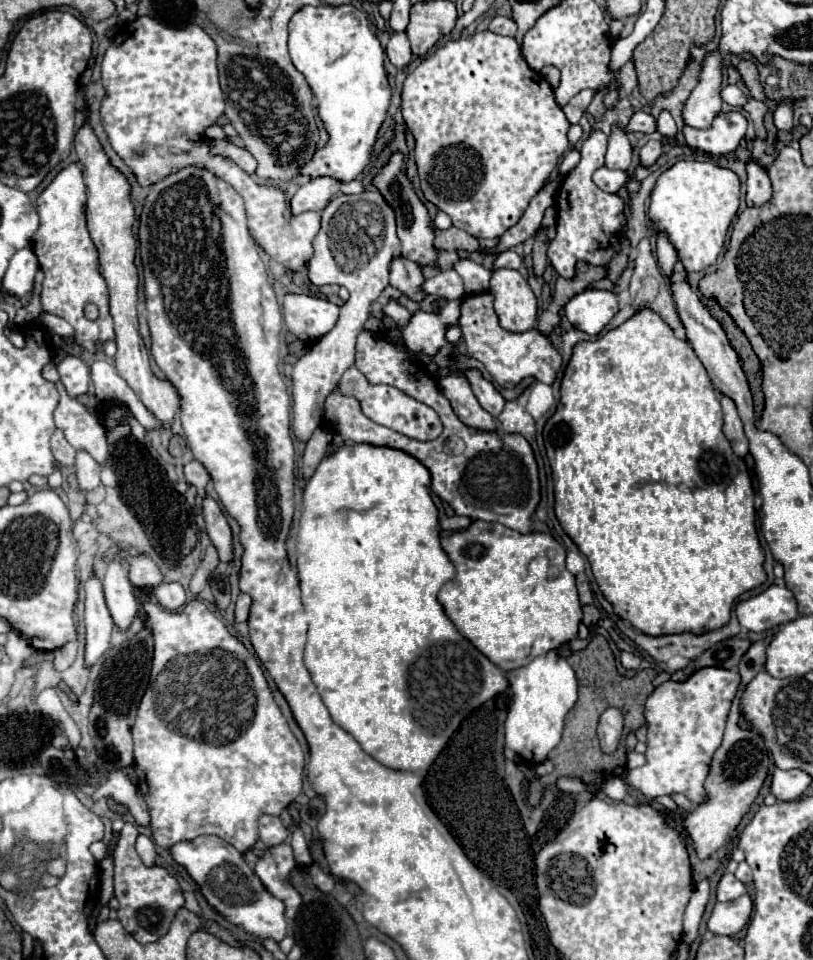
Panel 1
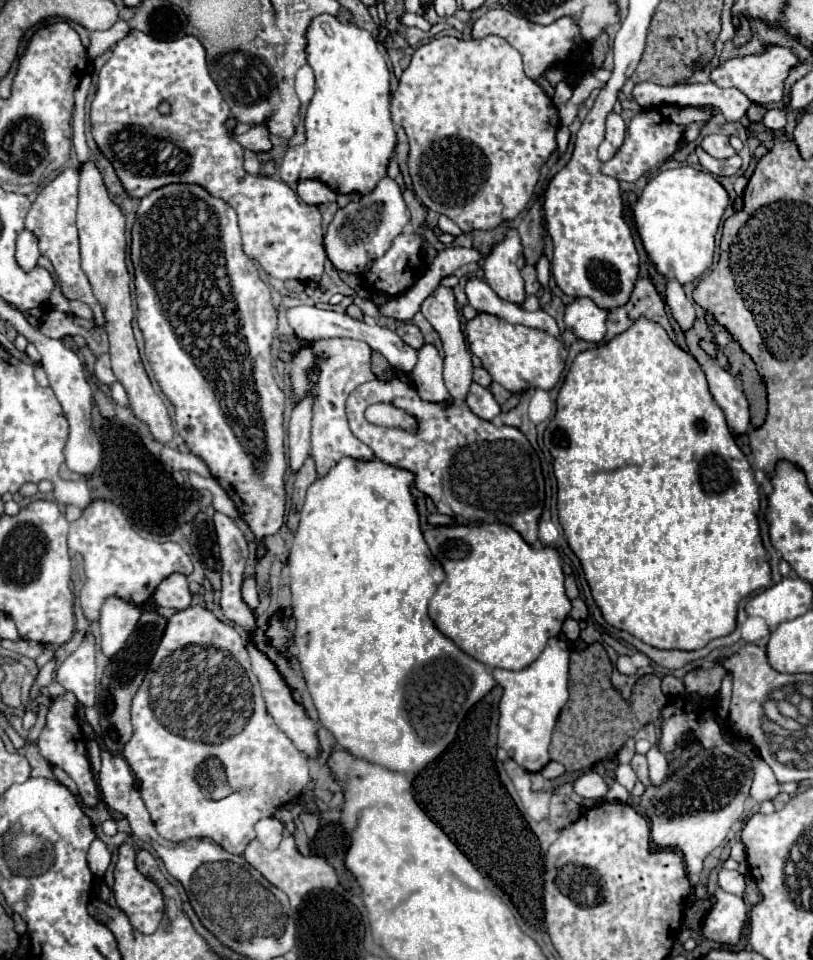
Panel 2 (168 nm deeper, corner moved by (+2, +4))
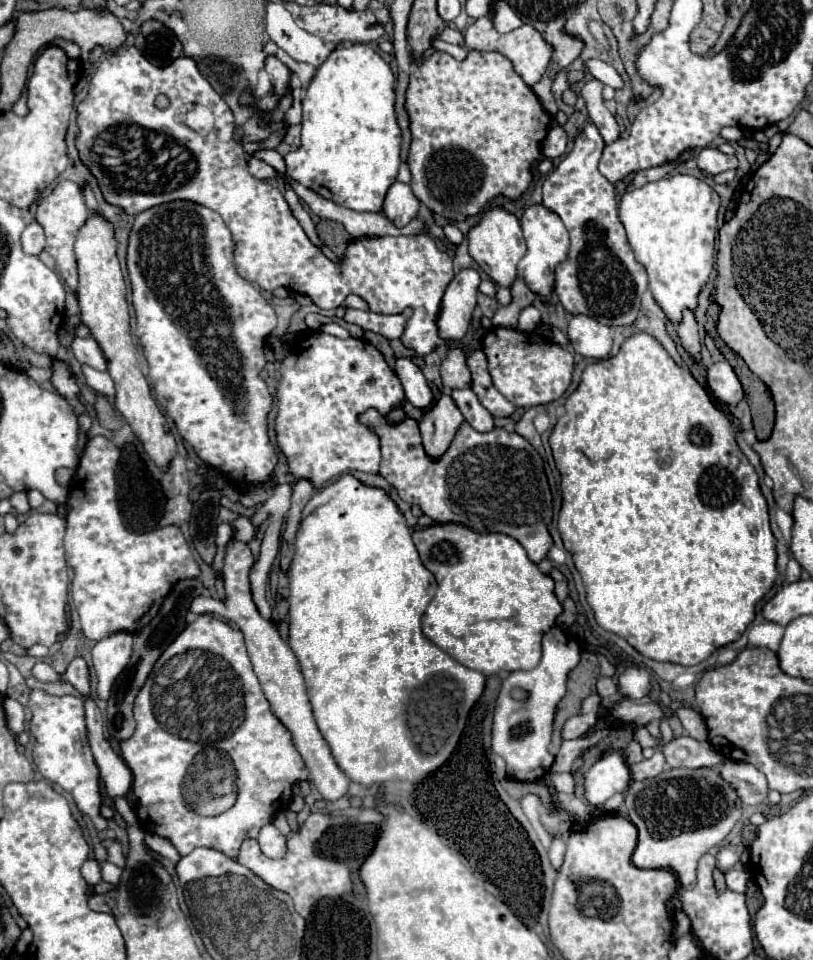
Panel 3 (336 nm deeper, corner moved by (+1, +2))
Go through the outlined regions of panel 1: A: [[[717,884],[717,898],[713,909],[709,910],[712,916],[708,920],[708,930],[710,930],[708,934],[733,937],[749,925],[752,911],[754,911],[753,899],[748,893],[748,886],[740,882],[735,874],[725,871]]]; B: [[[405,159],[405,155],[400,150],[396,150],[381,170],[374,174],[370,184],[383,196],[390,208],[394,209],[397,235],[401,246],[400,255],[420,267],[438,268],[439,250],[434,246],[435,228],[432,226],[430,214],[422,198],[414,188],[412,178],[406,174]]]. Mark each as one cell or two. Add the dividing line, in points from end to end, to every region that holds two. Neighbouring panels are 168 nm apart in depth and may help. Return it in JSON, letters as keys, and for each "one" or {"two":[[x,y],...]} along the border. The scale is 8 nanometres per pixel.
{"A":{"two":[[747,893],[727,901],[716,900]]},"B":"one"}

